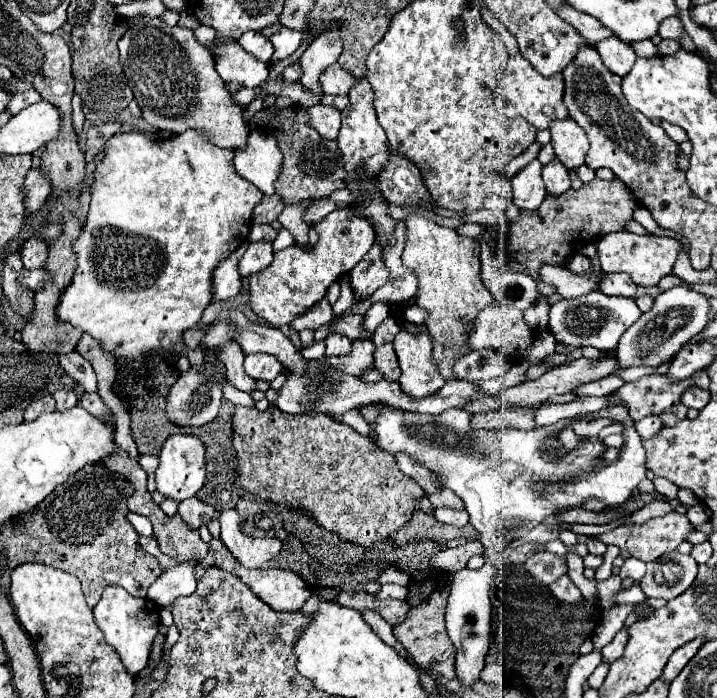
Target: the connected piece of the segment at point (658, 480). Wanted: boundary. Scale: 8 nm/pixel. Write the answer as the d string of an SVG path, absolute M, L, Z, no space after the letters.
M655 477L653 479L653 483L656 491L663 494L663 496L667 496L667 498L671 498L671 500L673 500L673 498L677 498L679 488L671 481L662 477Z

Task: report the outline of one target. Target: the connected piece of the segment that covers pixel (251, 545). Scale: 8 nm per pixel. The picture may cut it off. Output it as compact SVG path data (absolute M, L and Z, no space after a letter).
M235 508L219 512L221 542L247 568L259 568L279 554L281 542L277 538L251 538L241 530L241 514Z

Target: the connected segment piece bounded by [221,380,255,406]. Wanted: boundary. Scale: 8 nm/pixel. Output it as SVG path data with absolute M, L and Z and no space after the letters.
M223 380L221 388L223 388L223 396L225 396L229 402L239 404L239 406L255 406L255 402L253 402L253 398L251 398L249 394L237 390L233 384L227 384L227 380Z

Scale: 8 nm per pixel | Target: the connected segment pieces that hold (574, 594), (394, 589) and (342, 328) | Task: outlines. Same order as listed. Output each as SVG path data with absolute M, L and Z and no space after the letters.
M561 576L557 582L553 582L553 584L549 586L549 590L553 592L553 596L555 596L557 600L563 600L565 604L575 604L575 602L583 600L579 588L571 582L569 576Z
M383 584L381 590L375 594L375 598L397 598L397 600L407 600L407 594L409 590L405 586L399 586L399 584Z
M349 314L349 316L339 318L339 320L333 324L331 330L333 330L333 332L339 332L339 334L343 334L343 336L347 336L349 340L371 338L373 334L363 328L363 322L365 322L365 316L361 316L361 314Z

